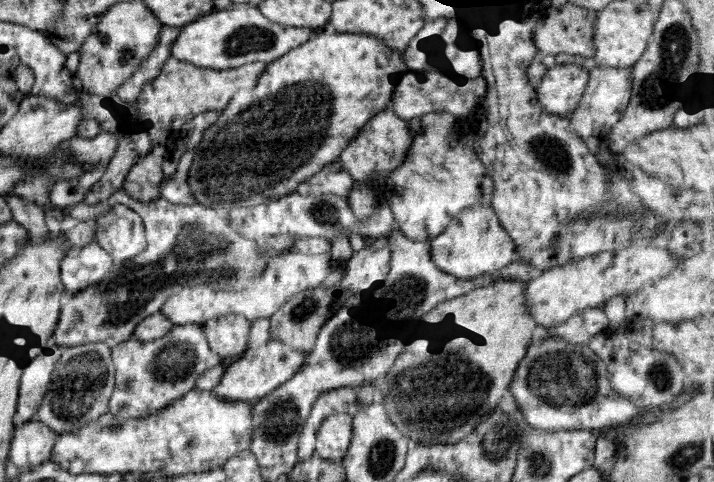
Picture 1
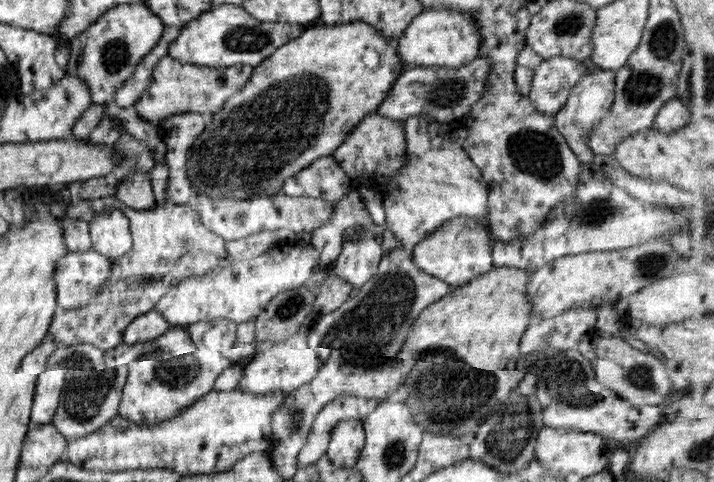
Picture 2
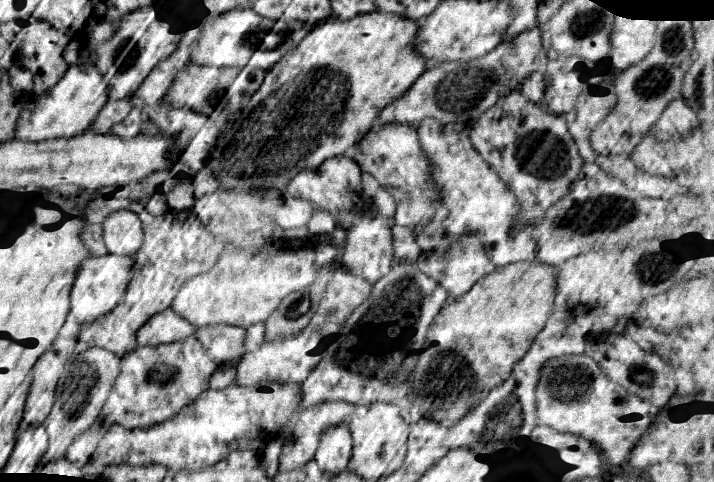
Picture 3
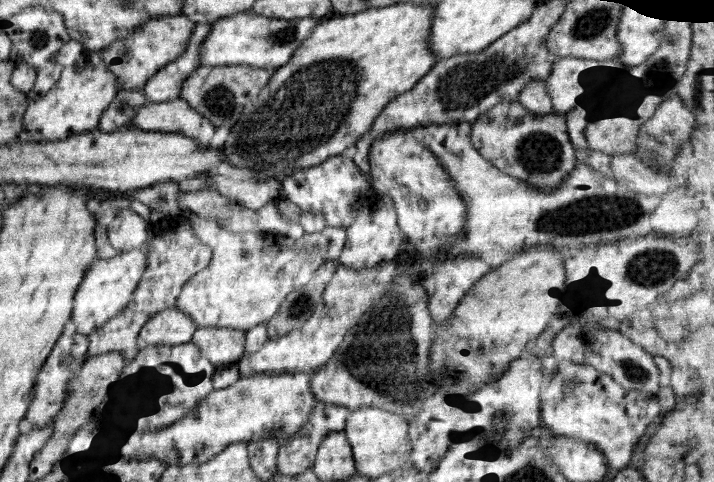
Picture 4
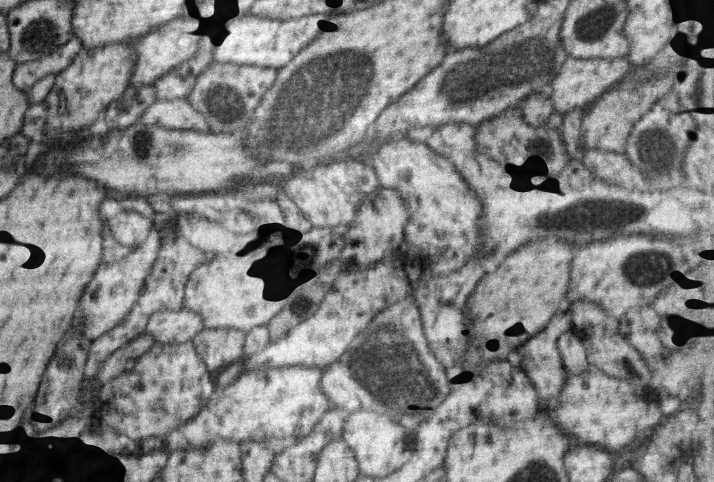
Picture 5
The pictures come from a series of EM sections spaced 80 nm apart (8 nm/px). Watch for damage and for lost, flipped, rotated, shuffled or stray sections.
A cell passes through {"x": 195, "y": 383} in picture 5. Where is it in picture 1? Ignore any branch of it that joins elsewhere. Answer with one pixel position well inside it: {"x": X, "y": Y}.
{"x": 148, "y": 376}

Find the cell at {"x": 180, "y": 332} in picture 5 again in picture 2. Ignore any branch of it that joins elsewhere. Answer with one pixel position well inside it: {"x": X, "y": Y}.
{"x": 152, "y": 325}

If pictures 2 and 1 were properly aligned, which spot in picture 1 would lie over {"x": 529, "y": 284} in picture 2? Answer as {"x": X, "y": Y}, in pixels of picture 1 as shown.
{"x": 540, "y": 285}

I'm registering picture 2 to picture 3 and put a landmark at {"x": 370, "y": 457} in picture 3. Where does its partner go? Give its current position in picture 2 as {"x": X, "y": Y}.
{"x": 381, "y": 458}

